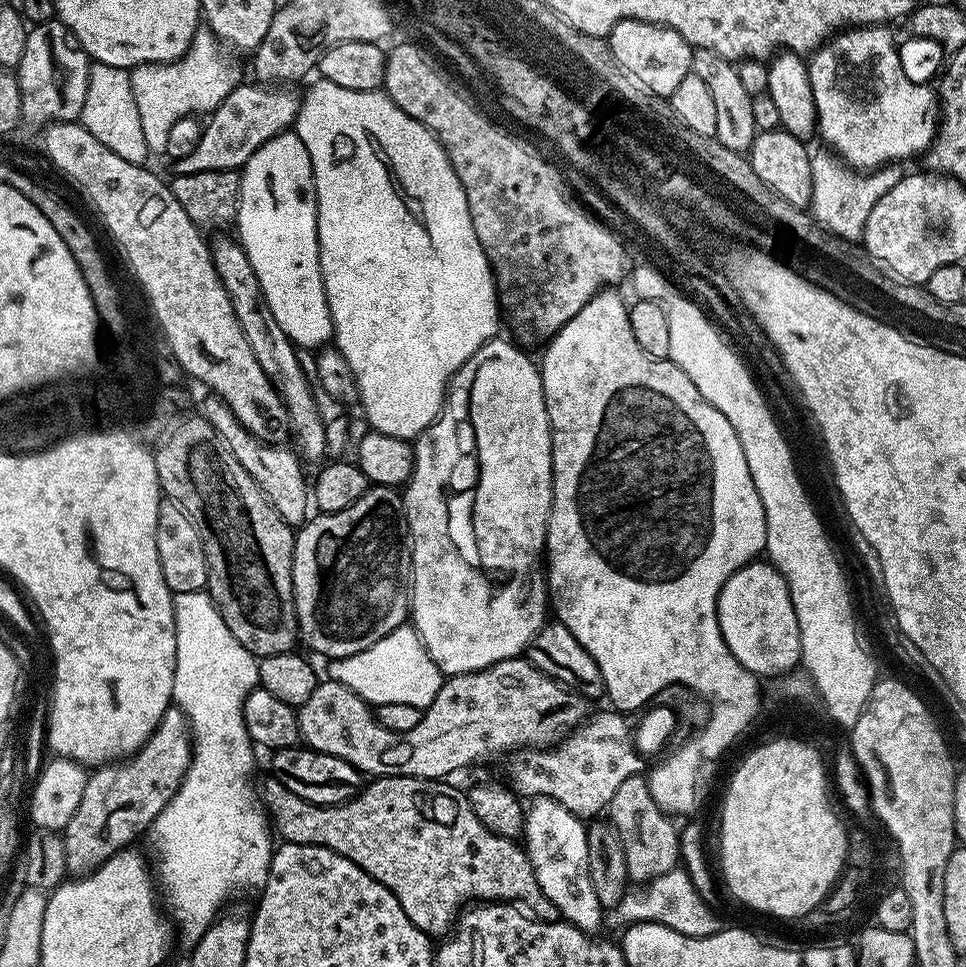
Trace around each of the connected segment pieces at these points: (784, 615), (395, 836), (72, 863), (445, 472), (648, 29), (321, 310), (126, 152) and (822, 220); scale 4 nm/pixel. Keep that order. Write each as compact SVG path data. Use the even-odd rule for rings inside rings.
M753 562L742 566L722 586L716 603L718 626L730 654L746 666L757 678L791 673L801 663L798 614L794 614L794 602L782 574L771 562Z
M378 776L369 779L352 800L341 804L315 804L298 798L298 794L286 790L275 778L268 778L264 788L262 784L262 803L275 831L279 835L281 832L287 843L325 844L330 850L350 858L392 891L402 910L406 910L406 918L430 938L443 937L469 902L515 902L531 909L535 919L561 919L560 911L542 894L527 851L515 839L486 830L486 826L478 822L478 814L474 814L467 795L448 783L452 782Z
M170 706L152 737L134 755L119 762L99 765L89 775L86 788L82 793L82 802L79 803L78 810L62 831L69 873L76 878L87 876L98 865L104 864L111 856L123 852L125 848L136 842L132 840L138 839L143 832L145 835L158 818L158 814L162 814L170 798L174 798L174 794L182 786L191 761L192 726L181 708Z
M493 338L465 362L452 376L444 397L444 406L436 421L416 437L414 470L403 485L404 513L408 519L408 534L412 546L412 575L410 577L410 624L420 635L424 648L434 666L445 677L470 674L494 666L494 662L509 660L527 653L528 645L538 635L550 616L550 601L546 583L546 545L548 519L552 509L552 423L546 410L544 387L537 361L508 340Z
M622 20L614 25L606 37L614 58L621 66L626 66L630 74L638 77L638 82L654 94L670 98L682 78L692 71L693 47L678 34L678 30L666 27L665 24L651 24L641 20Z
M295 130L279 132L277 136L270 138L270 142L258 146L258 150L254 150L254 154L244 163L244 167L240 172L240 201L236 207L234 228L240 231L238 233L238 239L244 248L246 258L250 258L250 266L254 266L254 274L258 274L258 286L262 286L262 294L266 294L266 303L270 305L270 311L274 314L274 319L278 321L278 326L282 326L282 330L286 330L286 334L292 339L297 349L305 350L304 348L312 348L311 350L319 350L325 347L333 339L334 333L332 331L332 315L330 314L330 306L326 298L324 279L322 278L322 270L320 269L316 183L314 182L314 174L312 173L310 154L306 154L306 146L302 146L302 138L298 138Z
M92 64L92 73L88 79L88 89L86 90L86 106L82 110L79 123L83 124L106 150L114 150L118 158L126 158L126 162L147 165L150 153L146 146L146 137L142 135L142 122L138 119L138 106L134 103L134 90L130 86L129 69L118 66L106 66L105 64Z
M831 151L815 153L812 156L812 202L810 211L816 221L827 228L833 236L845 242L856 242L863 237L866 218L870 218L870 210L874 210L874 202L894 190L900 179L906 175L899 163L885 164L882 168L857 170L848 167L839 156Z

